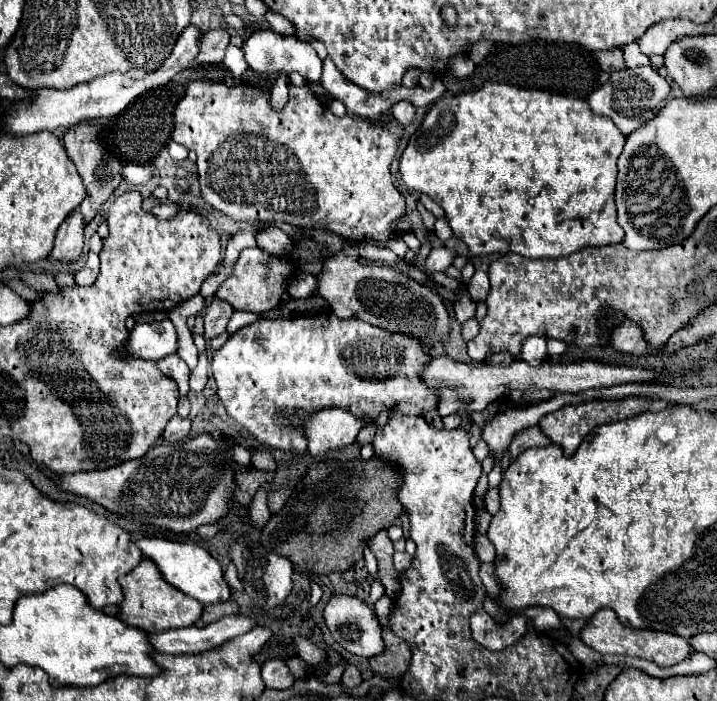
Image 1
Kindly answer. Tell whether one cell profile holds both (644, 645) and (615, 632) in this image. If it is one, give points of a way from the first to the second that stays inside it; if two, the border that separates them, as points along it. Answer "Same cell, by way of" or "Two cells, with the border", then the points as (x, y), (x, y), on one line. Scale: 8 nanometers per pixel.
Same cell, by way of (631, 637)

